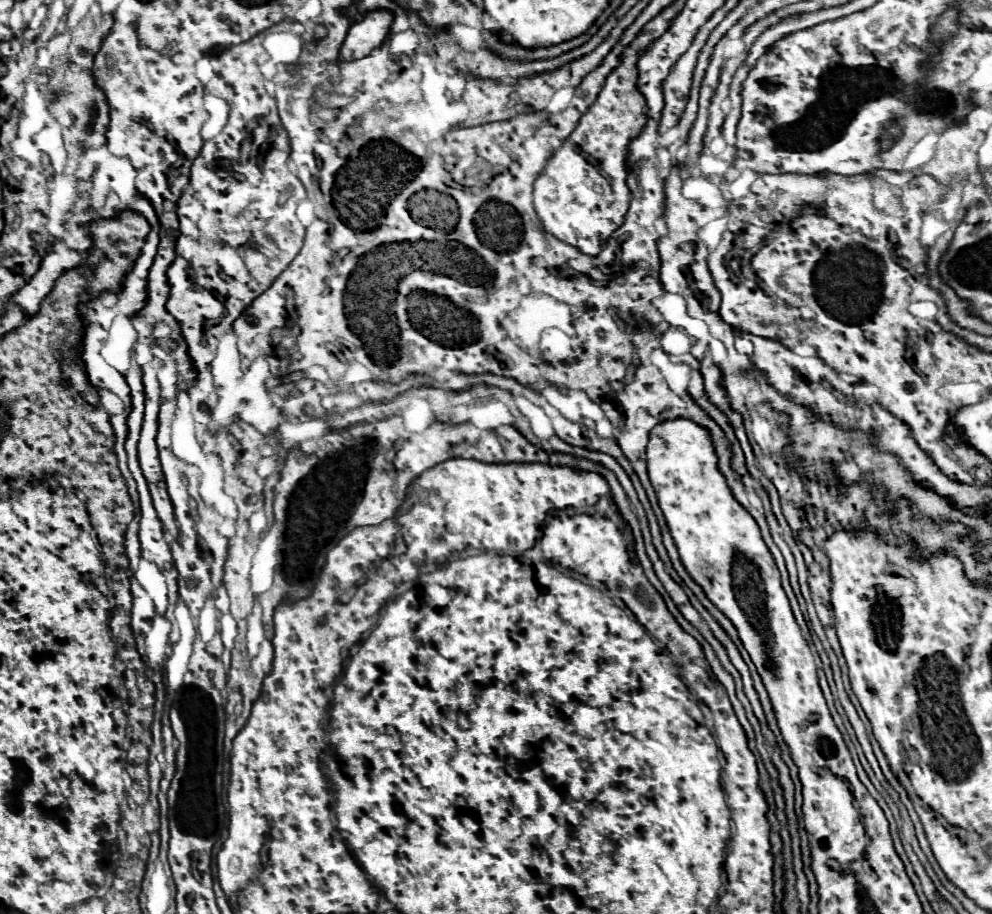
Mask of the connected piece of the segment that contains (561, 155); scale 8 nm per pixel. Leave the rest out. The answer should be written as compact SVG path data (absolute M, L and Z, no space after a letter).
M624 52L624 54L628 56L622 60L622 64L618 64L608 74L596 102L580 118L574 132L548 158L548 164L544 166L544 170L534 182L534 208L542 228L554 238L558 238L560 242L578 248L586 256L598 256L598 252L604 248L604 242L610 238L610 234L616 228L620 228L624 222L630 204L630 190L626 186L626 144L640 134L648 114L646 100L636 90L636 76L638 76L636 58L634 58L636 54L632 52Z

